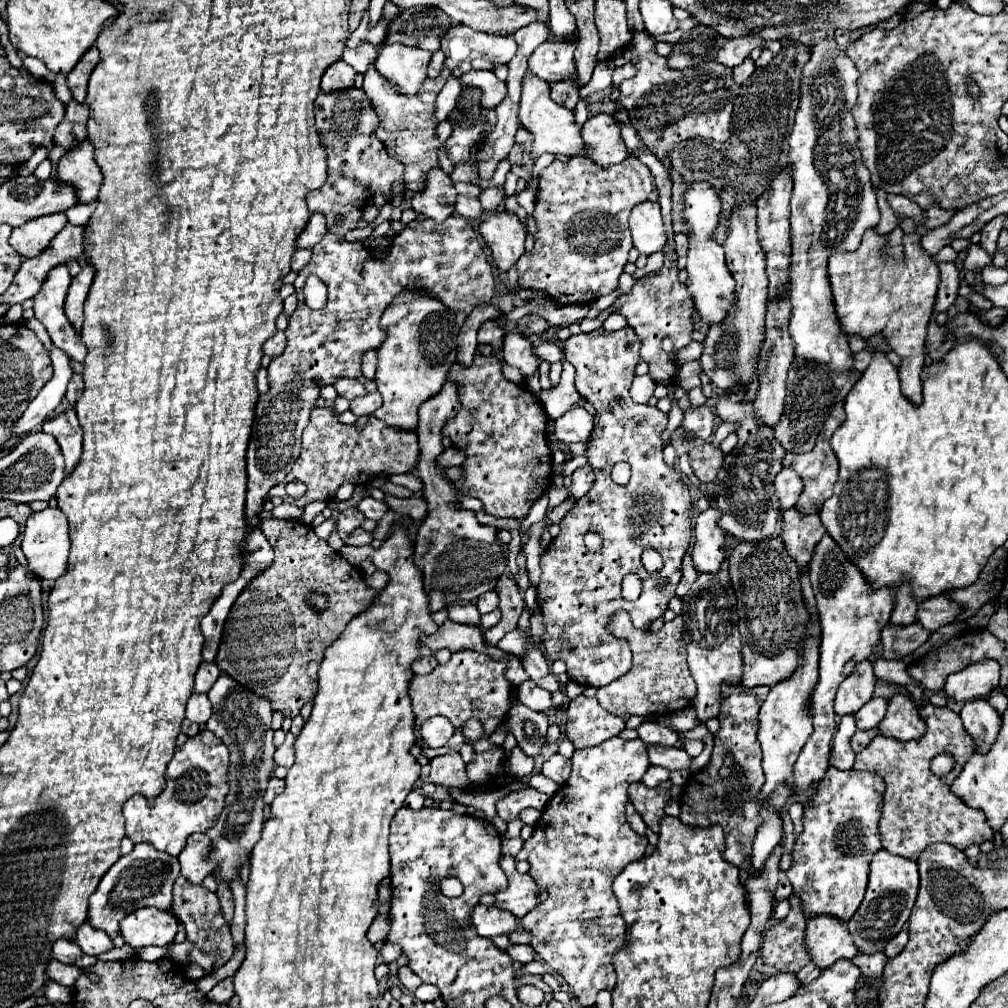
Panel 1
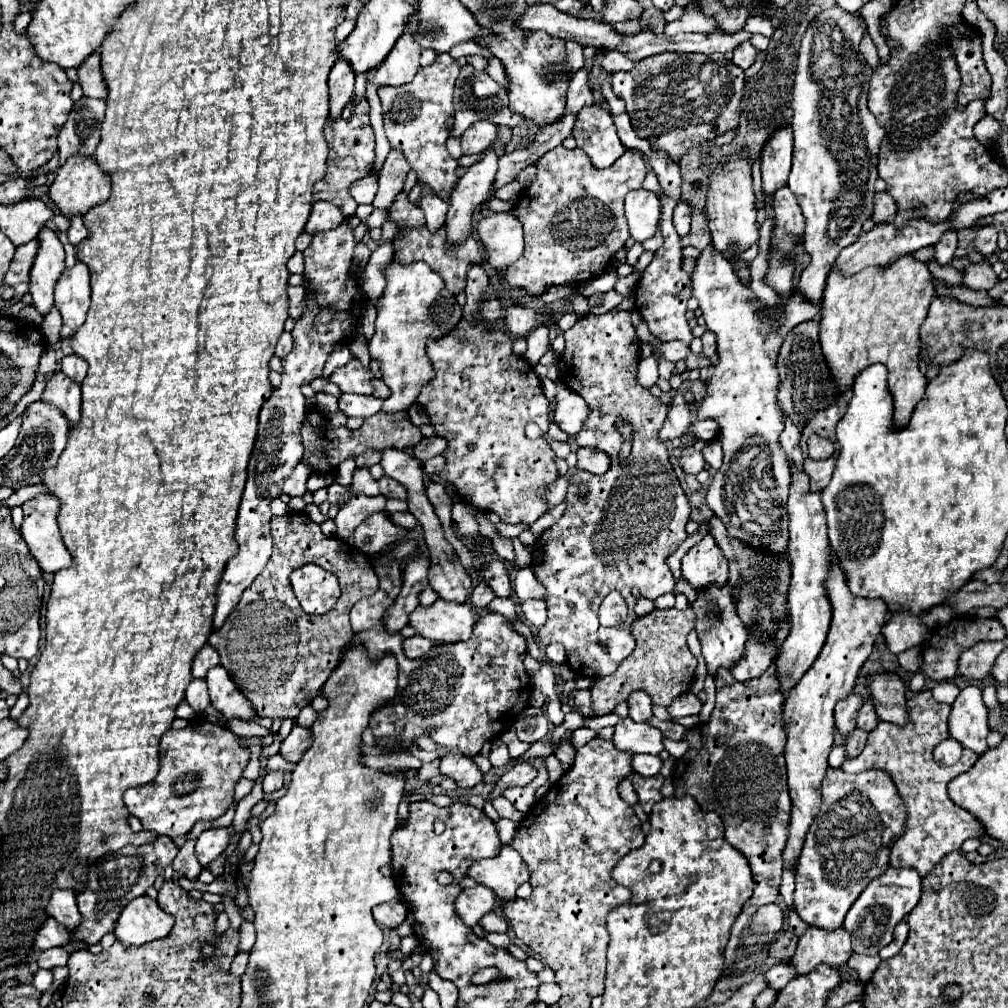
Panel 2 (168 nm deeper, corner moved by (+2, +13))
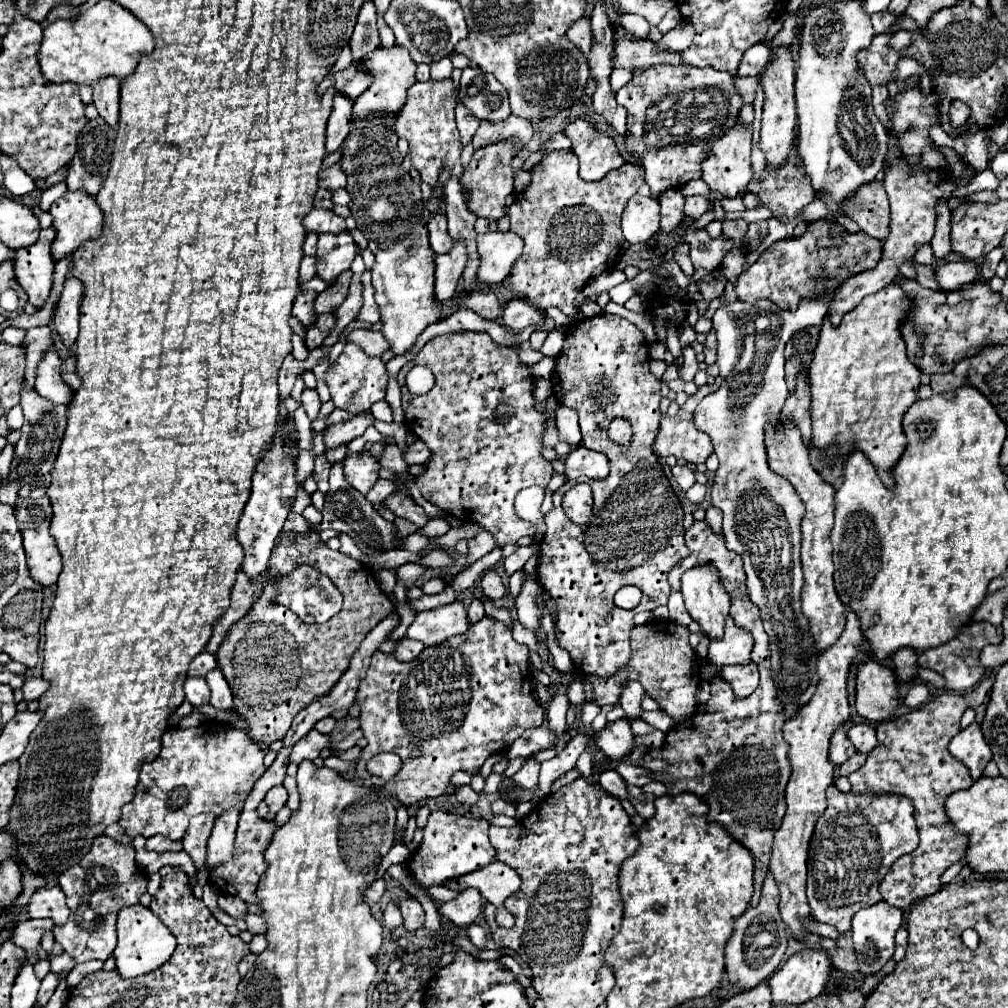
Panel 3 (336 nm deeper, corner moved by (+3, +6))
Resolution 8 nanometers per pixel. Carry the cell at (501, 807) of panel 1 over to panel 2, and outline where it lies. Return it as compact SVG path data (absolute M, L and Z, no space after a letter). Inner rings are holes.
M518 762L516 766L512 766L498 782L496 782L496 788L492 792L492 798L500 796L506 788L510 786L526 786L530 784L534 778L536 778L538 770L532 766L532 762Z

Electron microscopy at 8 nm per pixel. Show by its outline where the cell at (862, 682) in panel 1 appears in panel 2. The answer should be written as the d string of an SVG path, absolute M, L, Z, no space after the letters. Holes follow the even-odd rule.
M850 694L846 700L836 704L836 730L846 738L856 728L856 714L862 706L862 698L858 694Z

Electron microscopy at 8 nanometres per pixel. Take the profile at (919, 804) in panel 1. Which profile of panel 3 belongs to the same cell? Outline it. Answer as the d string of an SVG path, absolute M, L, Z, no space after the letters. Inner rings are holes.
M989 675L979 683L975 691L965 695L943 693L927 705L909 711L897 719L877 725L877 747L869 751L867 763L851 773L847 779L855 793L897 793L913 801L915 821L919 827L919 845L913 853L903 855L893 863L889 873L879 885L883 901L889 905L907 909L917 899L923 899L941 889L941 875L949 865L959 861L969 841L957 833L951 819L945 813L945 799L949 793L967 789L973 779L969 769L953 759L947 751L947 743L961 729L959 721L967 707L979 707L995 683L995 675Z

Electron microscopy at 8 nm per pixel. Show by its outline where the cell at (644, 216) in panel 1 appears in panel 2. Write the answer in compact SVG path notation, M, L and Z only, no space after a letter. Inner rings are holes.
M644 188L632 190L626 196L626 220L630 228L630 236L636 242L644 242L654 236L660 218L660 200L654 192Z

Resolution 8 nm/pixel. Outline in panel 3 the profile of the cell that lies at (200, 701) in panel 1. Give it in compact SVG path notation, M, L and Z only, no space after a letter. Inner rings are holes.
M187 677L185 679L185 697L195 709L209 703L209 687L205 683L205 677L195 677L195 679Z

